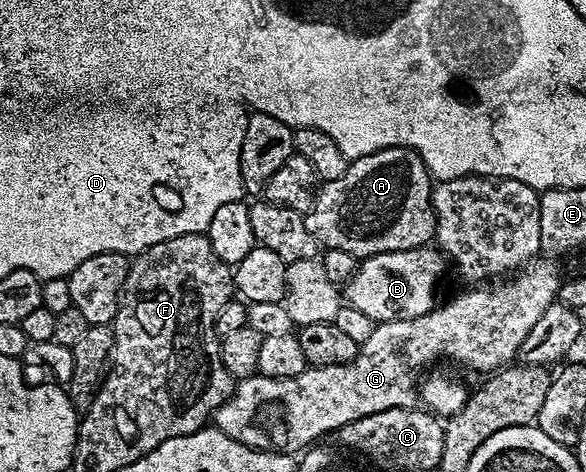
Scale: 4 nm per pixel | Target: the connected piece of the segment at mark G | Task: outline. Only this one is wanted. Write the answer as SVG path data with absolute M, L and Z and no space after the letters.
M537 255L525 261L507 279L468 287L465 293L458 294L453 301L434 307L426 315L418 315L418 319L379 322L374 335L370 335L370 339L366 339L366 343L360 346L360 354L345 365L309 367L302 375L290 379L257 375L237 380L236 390L222 407L218 407L214 415L215 428L251 449L260 449L263 453L296 455L315 446L319 442L316 440L323 433L335 434L346 423L354 423L378 411L413 408L418 401L418 382L422 377L420 369L443 357L449 357L468 369L477 369L483 375L499 371L517 360L522 343L526 335L530 335L534 323L538 323L538 319L542 319L542 311L546 311L546 307L557 300L562 276L559 267L551 260L551 256Z

